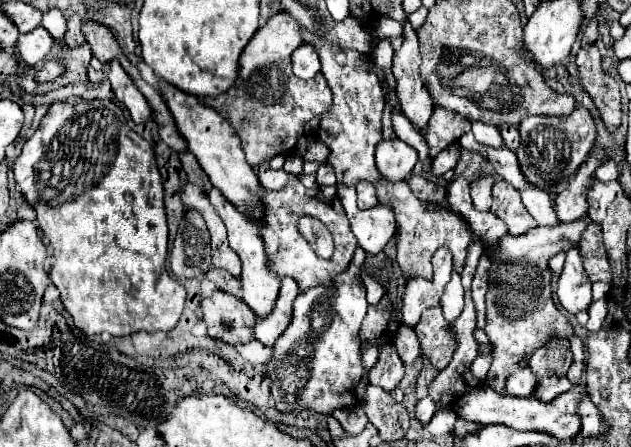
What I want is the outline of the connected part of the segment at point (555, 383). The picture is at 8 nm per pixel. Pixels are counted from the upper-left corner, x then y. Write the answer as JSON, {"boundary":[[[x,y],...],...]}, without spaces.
{"boundary":[[[550,376],[550,378],[540,378],[536,388],[534,388],[534,398],[538,398],[540,402],[550,402],[556,396],[564,394],[566,390],[570,390],[570,382],[568,378],[558,378],[558,376]]]}

